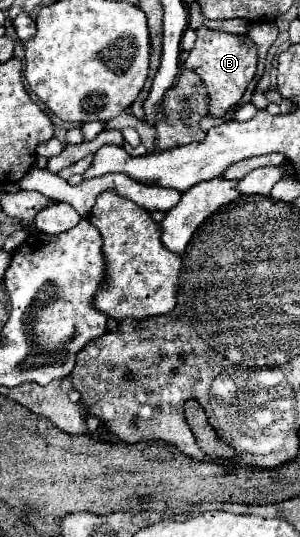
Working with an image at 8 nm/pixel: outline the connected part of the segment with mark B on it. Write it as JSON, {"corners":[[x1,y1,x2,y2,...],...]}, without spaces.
{"corners":[[205,25,199,27,195,33,197,33,197,41,185,61,185,67,195,71,207,87,207,95,209,95,209,113,207,115,223,117,229,109,233,109,241,103,241,97,243,97,247,85,255,77,257,45,249,39,249,35,243,35,243,37,231,35,225,31,209,29]]}

